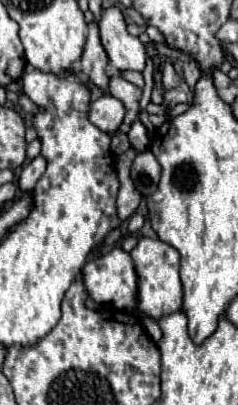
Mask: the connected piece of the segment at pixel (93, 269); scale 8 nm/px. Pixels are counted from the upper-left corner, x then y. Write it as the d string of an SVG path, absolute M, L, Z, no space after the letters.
M119 245L107 255L85 263L83 281L89 297L119 311L137 307L137 273L133 259Z

